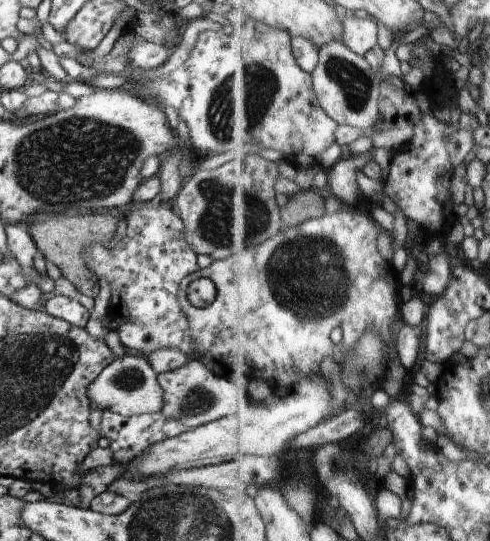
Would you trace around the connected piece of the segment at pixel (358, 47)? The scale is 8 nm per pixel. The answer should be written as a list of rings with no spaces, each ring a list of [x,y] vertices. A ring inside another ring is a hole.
[[[374,17],[367,19],[352,18],[345,20],[345,44],[359,55],[367,54],[380,45],[380,23]]]

